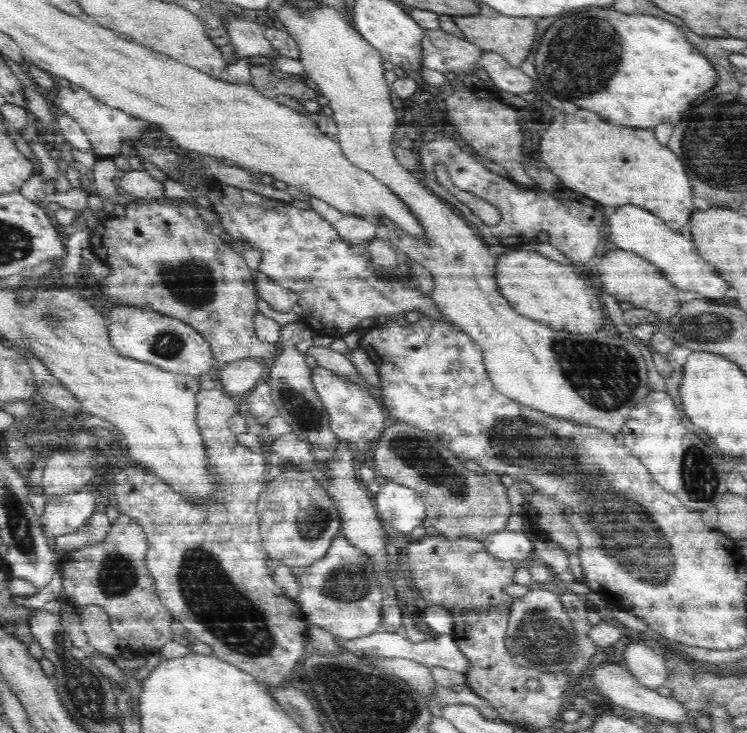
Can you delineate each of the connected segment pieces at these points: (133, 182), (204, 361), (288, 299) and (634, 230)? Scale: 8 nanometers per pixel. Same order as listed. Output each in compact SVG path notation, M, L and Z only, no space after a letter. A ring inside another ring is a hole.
M144 169L125 172L117 182L120 190L138 200L154 200L154 198L164 196L164 185L160 181L156 181Z
M118 305L114 306L108 318L107 329L112 346L122 356L155 365L172 373L184 373L198 377L210 372L217 362L211 346L192 325L176 317L170 317L151 309Z
M261 271L254 274L254 276L257 296L268 303L274 311L288 313L291 311L294 304L299 303L296 293L289 289L284 289L283 286L280 286L276 281L271 280Z
M622 204L606 212L606 217L608 217L608 226L610 227L610 236L607 239L614 243L617 248L634 252L636 255L648 260L651 264L656 265L658 270L667 277L676 288L682 291L700 293L706 297L706 299L717 300L726 297L726 293L729 290L728 284L720 278L720 274L715 271L712 265L706 262L706 260L702 260L700 254L697 253L697 248L693 240L687 239L681 232L672 231L655 213L648 212L648 209L642 208L640 205Z

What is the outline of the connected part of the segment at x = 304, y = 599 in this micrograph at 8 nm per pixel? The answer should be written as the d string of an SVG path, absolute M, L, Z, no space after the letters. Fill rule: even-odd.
M344 535L332 539L328 552L310 566L297 570L300 594L296 602L309 624L324 627L340 639L356 639L382 629L384 591L376 576L376 567L364 551L356 550Z

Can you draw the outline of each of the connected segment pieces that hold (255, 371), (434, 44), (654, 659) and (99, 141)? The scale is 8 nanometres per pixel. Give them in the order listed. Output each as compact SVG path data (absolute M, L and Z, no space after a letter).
M242 358L231 364L219 366L224 391L231 396L248 393L262 376L264 361L258 358Z
M426 29L421 45L423 66L442 74L474 71L484 51L479 46L441 29Z
M634 637L627 641L623 651L622 664L646 688L656 689L666 685L670 668L665 655L658 655L642 638Z
M69 83L61 84L61 88L55 98L55 106L60 106L60 108L66 110L66 114L78 122L82 130L87 134L97 158L112 158L119 154L121 141L134 142L139 140L138 137L142 136L142 134L148 134L153 129L157 129L152 122L136 118L117 108L108 107L87 90L78 86L73 87Z

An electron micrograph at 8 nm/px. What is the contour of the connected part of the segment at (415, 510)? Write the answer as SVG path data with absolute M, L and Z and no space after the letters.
M387 480L374 495L378 516L393 531L411 532L427 518L425 498L411 488Z

